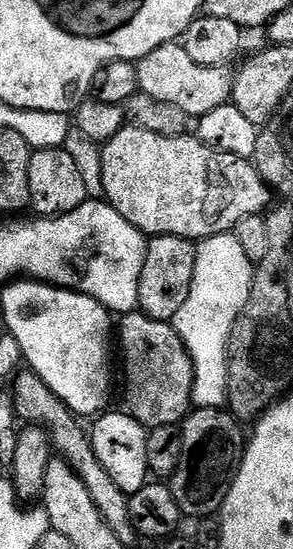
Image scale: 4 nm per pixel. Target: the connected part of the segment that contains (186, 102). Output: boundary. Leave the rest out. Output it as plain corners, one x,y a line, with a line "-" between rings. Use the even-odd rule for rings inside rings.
167,42
154,52
136,63
138,72
139,93
154,96
154,100
163,100
165,104
174,104
188,114
189,119
198,120
206,112
214,112
214,108
229,105
232,97
231,69
222,66
203,66
190,60
183,45

